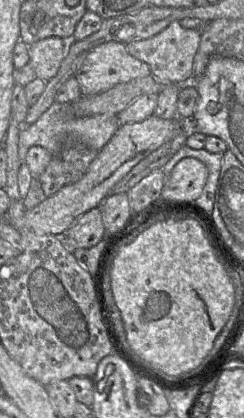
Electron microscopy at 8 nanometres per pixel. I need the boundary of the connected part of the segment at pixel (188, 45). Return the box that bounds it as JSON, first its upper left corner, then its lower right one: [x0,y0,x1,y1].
[126,21,200,84]

